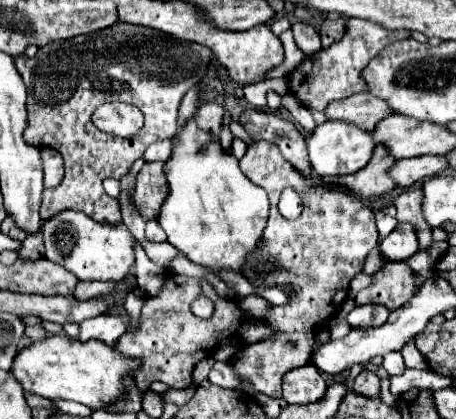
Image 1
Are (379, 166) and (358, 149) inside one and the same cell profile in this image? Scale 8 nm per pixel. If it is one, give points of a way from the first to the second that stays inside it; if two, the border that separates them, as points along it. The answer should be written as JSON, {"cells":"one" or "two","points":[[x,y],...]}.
{"cells":"two","points":[[327,179],[332,177],[341,177],[347,174],[354,174],[355,172],[362,170],[371,161],[375,148],[378,145]]}

